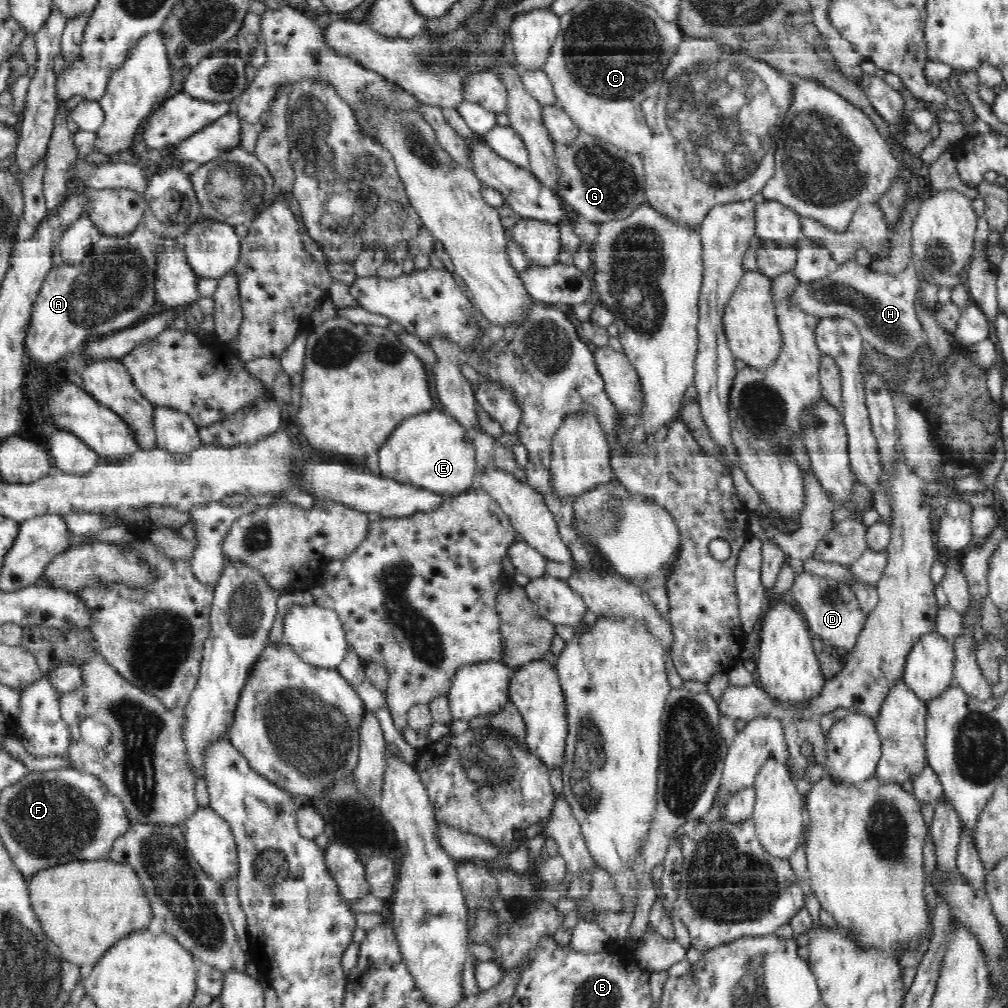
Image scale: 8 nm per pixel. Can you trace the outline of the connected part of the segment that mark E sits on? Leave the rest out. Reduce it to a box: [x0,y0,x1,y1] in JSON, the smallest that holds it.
[377,410,477,495]

